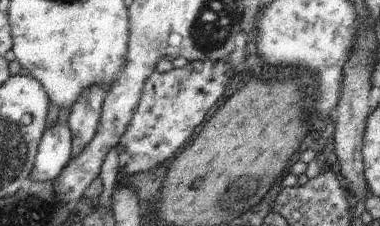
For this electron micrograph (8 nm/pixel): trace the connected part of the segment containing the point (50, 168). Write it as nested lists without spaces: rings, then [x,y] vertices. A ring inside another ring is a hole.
[[[55,122],[44,132],[38,147],[34,180],[53,182],[73,156],[70,126],[67,122]]]

